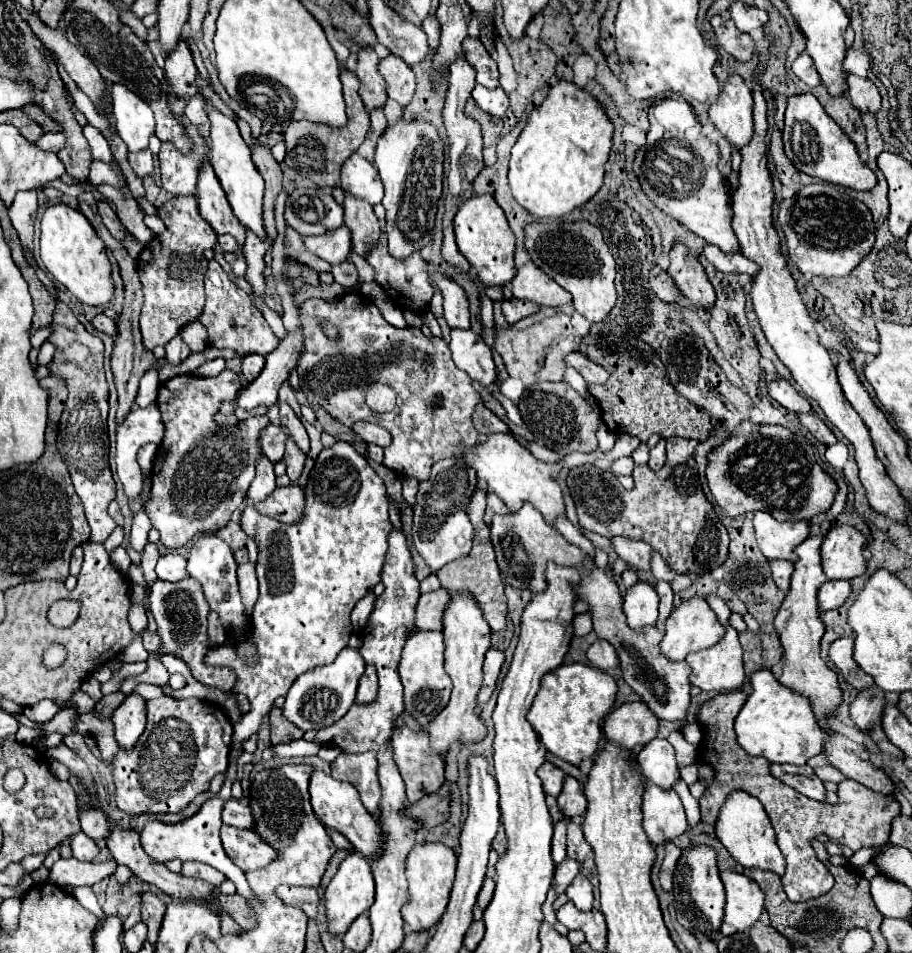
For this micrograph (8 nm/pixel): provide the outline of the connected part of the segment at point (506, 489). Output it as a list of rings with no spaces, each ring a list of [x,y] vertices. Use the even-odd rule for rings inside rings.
[[[491,434],[487,436],[487,442],[465,450],[465,460],[475,468],[477,478],[487,480],[489,490],[495,492],[511,512],[517,512],[525,502],[529,502],[545,516],[549,526],[555,526],[557,516],[565,516],[565,500],[557,482],[561,470],[581,463],[590,464],[591,459],[590,454],[573,452],[564,456],[563,461],[541,462],[527,448],[517,444],[509,434]]]

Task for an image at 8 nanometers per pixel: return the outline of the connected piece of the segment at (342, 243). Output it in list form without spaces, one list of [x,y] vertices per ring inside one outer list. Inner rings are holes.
[[[339,226],[337,230],[321,236],[305,236],[303,242],[309,252],[317,254],[329,264],[341,264],[351,254],[351,232],[347,226]]]

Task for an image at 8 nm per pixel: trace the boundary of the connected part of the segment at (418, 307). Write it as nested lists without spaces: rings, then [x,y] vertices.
[[[381,232],[379,240],[367,252],[367,262],[373,266],[375,282],[381,286],[381,290],[385,292],[385,296],[389,300],[393,300],[395,304],[399,304],[401,308],[411,310],[411,312],[429,310],[429,302],[433,298],[433,286],[429,284],[429,278],[427,278],[427,260],[423,260],[419,252],[415,252],[413,256],[409,256],[405,260],[393,258],[387,252],[387,236],[385,236],[385,232]]]

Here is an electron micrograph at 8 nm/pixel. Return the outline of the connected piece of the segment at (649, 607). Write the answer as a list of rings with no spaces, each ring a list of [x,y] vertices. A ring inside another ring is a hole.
[[[637,580],[631,588],[627,588],[623,610],[627,614],[627,622],[631,624],[631,628],[641,630],[647,624],[655,626],[657,606],[659,606],[659,596],[649,582]]]

